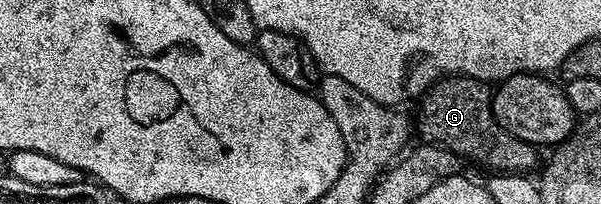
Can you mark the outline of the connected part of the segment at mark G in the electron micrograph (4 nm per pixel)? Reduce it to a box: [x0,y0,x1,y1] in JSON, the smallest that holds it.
[415,75,538,174]

